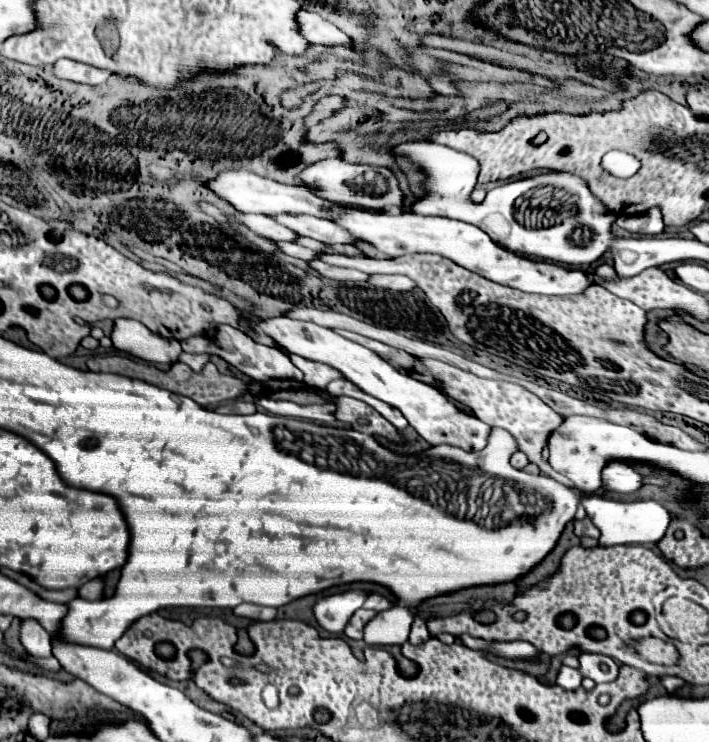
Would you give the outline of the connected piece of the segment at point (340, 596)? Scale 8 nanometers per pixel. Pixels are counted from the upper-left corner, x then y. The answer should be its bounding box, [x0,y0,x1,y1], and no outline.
[312,590,366,634]

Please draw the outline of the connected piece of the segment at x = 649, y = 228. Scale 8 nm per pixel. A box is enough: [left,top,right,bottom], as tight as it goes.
[616,208,664,236]

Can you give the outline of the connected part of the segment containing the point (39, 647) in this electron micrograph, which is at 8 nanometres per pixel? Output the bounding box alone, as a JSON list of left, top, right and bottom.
[20,618,52,654]

